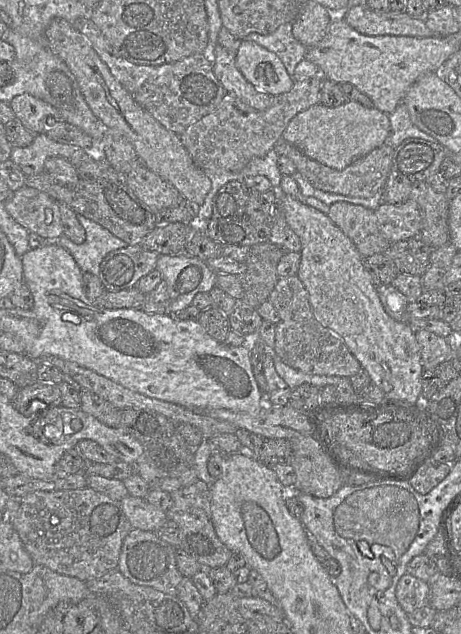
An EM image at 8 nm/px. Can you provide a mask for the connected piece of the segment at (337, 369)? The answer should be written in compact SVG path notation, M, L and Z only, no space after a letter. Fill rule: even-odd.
M297 275L279 278L268 300L280 316L275 327L273 354L286 365L310 375L344 378L350 378L362 369L343 340L315 318L309 294Z

